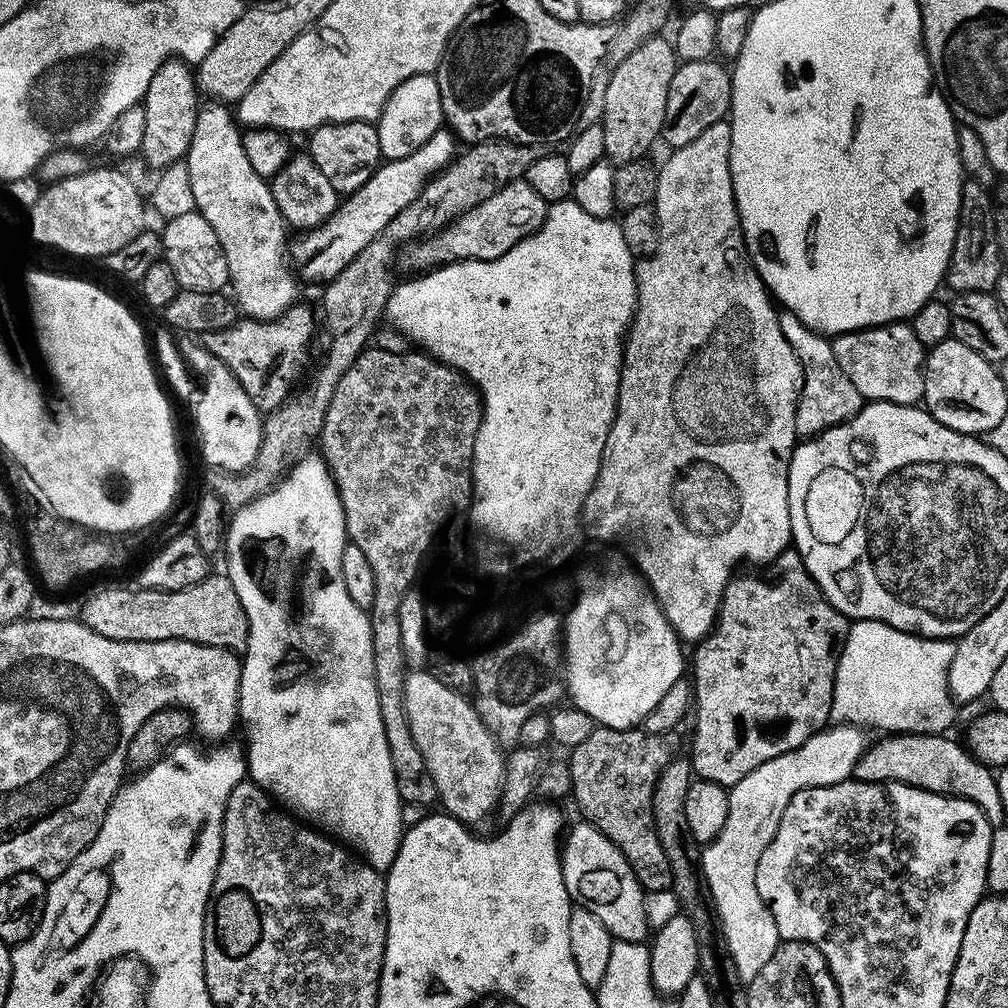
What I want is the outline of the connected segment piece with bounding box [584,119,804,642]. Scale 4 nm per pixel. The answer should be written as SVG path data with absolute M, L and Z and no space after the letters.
M722 119L702 131L689 145L669 151L668 161L659 165L654 207L660 227L660 245L653 256L643 257L636 266L636 316L624 340L624 365L620 375L616 417L606 438L606 450L602 454L598 478L584 503L587 523L589 520L602 531L609 532L604 534L617 536L621 540L619 543L623 551L648 581L660 609L664 611L664 617L684 642L699 642L712 631L722 594L737 571L736 564L749 560L752 564L767 565L792 544L788 467L798 443L794 418L804 386L804 371L798 354L794 354L790 342L786 342L786 334L782 334L777 307L760 281L760 275L756 273L752 259L748 256L748 248L744 245L730 174L731 141L732 125L727 119Z

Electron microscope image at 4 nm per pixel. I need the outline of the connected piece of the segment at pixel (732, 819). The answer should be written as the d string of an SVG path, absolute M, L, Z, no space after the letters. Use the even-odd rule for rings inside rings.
M851 724L825 727L823 732L816 732L802 746L762 762L758 770L750 770L746 778L731 785L728 801L730 814L726 814L726 826L703 849L698 863L702 869L704 883L712 895L716 906L719 927L728 944L728 953L736 964L738 974L745 982L752 980L766 962L770 954L781 944L778 926L774 926L774 914L762 902L758 894L756 871L758 858L762 850L774 838L778 822L790 798L807 788L830 786L852 776L858 758L862 758L865 748L869 747L865 729ZM836 727L836 728L832 728Z

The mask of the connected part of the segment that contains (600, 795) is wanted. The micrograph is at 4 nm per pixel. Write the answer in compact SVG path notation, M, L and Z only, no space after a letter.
M596 726L593 733L590 734L584 742L581 742L578 746L574 746L570 749L570 755L567 757L566 761L569 766L570 774L572 775L571 795L574 799L576 798L576 804L580 807L581 814L584 815L581 817L583 817L587 823L593 824L593 826L602 834L606 834L606 838L610 838L610 842L614 842L614 846L618 846L618 850L622 850L626 862L630 862L630 866L638 878L640 887L644 889L645 893L652 891L666 891L672 887L672 871L670 870L670 862L666 858L666 850L662 848L662 842L658 840L658 834L656 833L656 827L654 826L652 795L654 794L654 786L658 782L658 778L662 774L663 768L678 756L678 750L676 750L676 747L679 746L680 740L678 738L679 735L677 735L676 732L650 734L649 732L641 730L639 727L636 728L602 728L602 726Z

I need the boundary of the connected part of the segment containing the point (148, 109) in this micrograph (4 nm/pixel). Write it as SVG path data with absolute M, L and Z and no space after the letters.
M170 60L163 64L150 80L142 101L146 129L142 136L140 154L155 170L163 170L187 155L197 125L200 109L198 98L200 99L200 94L195 75L183 61Z

